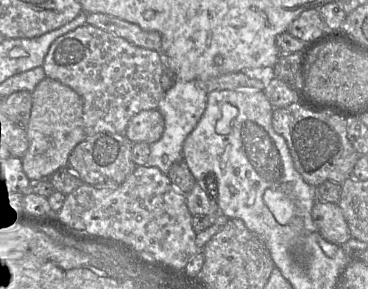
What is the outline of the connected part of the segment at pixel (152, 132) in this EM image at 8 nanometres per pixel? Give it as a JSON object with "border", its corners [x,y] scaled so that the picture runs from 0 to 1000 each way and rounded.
{"border":[[[429,377],[389,381],[353,412],[337,467],[361,495],[413,498],[438,478],[446,439],[446,405]]]}

